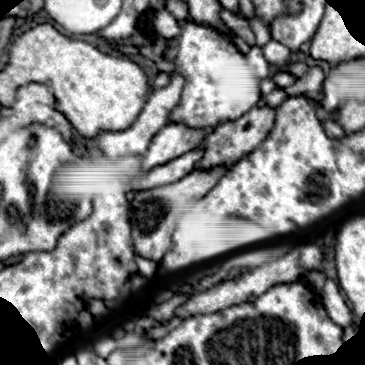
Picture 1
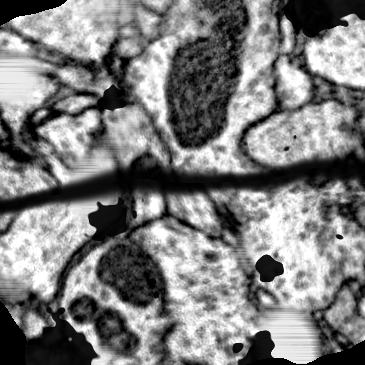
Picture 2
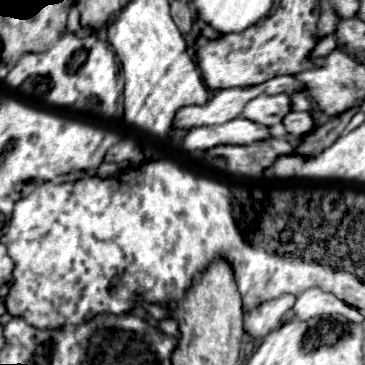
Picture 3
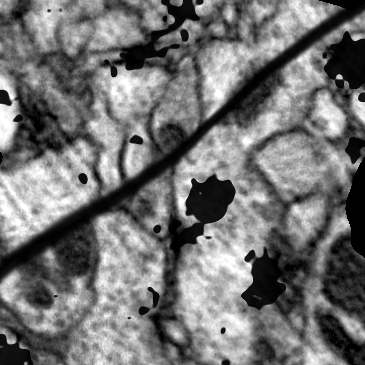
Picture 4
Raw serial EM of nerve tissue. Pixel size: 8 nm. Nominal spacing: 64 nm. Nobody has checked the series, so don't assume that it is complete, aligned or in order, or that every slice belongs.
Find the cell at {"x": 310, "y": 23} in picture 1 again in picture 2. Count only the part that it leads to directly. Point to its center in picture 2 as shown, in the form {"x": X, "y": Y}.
{"x": 4, "y": 40}

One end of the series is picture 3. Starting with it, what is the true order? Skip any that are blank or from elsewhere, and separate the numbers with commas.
3, 2, 4, 1

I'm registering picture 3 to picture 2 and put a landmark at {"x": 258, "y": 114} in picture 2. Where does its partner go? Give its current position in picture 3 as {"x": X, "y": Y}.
{"x": 248, "y": 278}

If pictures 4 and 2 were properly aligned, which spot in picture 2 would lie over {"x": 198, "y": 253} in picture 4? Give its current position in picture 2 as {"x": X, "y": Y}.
{"x": 256, "y": 224}

